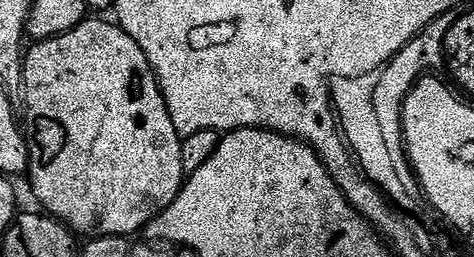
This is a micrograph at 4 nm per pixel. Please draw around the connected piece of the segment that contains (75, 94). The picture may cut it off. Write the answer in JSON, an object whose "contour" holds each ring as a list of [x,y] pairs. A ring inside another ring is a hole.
{"contour":[[[85,19],[62,36],[53,36],[32,45],[33,49],[24,53],[24,89],[23,135],[29,147],[29,171],[27,179],[37,195],[42,209],[53,219],[72,228],[74,233],[85,238],[95,236],[132,237],[132,232],[140,233],[146,224],[151,223],[180,194],[186,172],[183,170],[183,154],[181,153],[182,136],[175,130],[175,122],[171,122],[171,114],[165,105],[161,87],[157,85],[157,75],[153,72],[151,62],[147,62],[147,54],[139,50],[135,38],[131,38],[116,23],[108,24],[105,20]]]}

